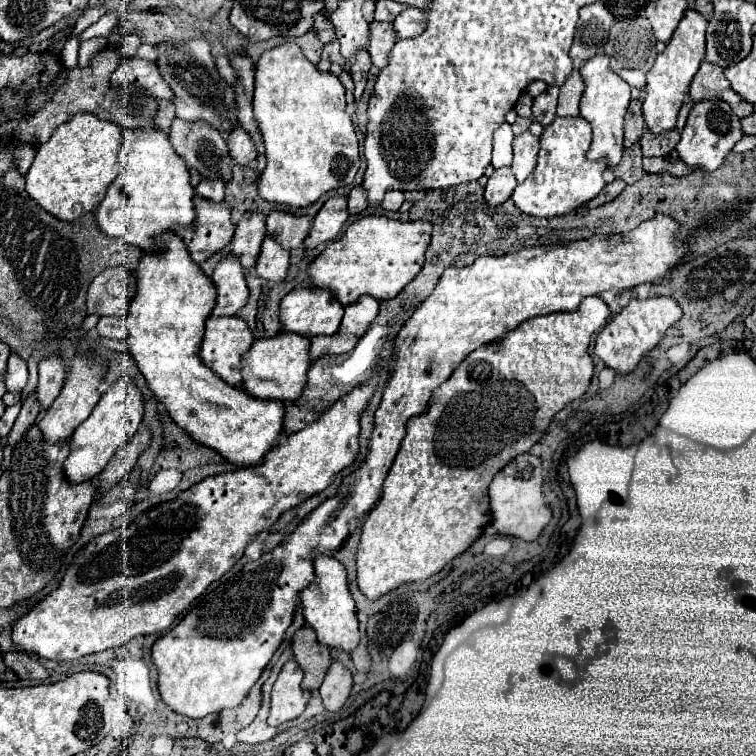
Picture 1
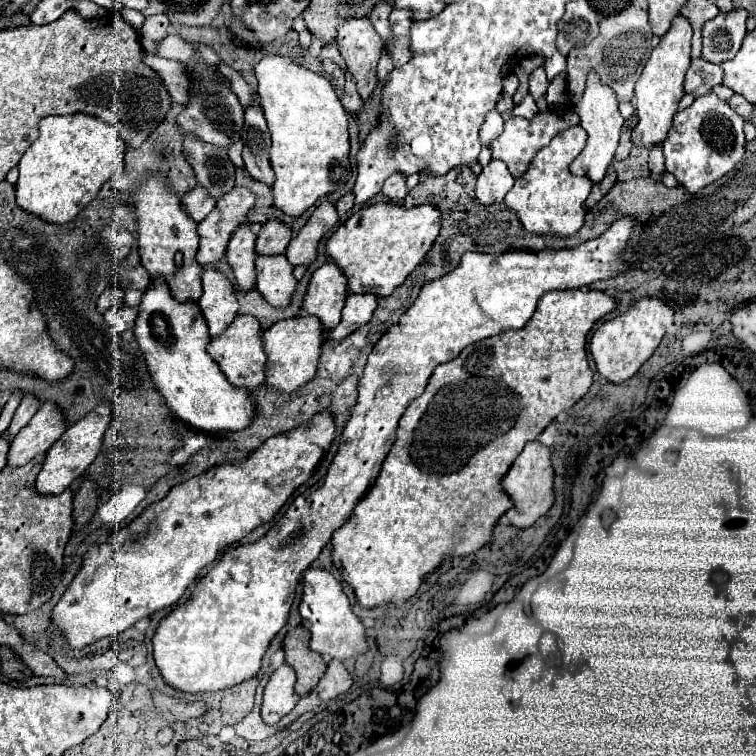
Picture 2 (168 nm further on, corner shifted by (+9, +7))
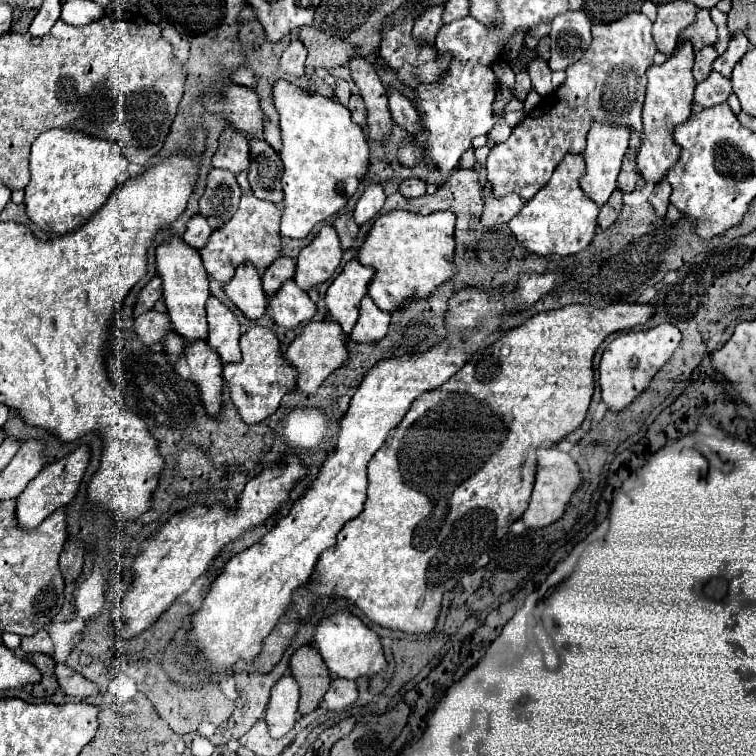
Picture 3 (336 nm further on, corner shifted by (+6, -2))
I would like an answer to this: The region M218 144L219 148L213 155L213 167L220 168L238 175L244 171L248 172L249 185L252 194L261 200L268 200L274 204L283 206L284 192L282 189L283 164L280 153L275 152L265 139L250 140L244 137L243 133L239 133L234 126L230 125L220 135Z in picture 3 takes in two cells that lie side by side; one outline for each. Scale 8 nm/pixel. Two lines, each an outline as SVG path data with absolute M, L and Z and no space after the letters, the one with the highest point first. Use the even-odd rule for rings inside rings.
M232 125L220 136L219 148L212 159L213 167L230 171L234 175L247 172L250 165L250 139L246 139Z
M265 139L250 140L249 185L252 194L261 200L268 200L283 206L282 189L283 164L280 153L275 152Z

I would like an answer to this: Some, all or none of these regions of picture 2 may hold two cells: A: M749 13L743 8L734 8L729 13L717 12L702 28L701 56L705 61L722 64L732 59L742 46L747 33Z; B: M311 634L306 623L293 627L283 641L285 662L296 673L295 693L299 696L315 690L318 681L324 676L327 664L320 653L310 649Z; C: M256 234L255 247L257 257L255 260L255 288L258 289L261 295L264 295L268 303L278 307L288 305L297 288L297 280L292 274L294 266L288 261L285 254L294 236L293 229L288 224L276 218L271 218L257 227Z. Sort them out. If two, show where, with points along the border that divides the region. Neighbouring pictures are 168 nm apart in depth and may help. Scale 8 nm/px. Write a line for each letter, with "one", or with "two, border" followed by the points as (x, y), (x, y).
A: one
B: one
C: two, border (257, 254), (271, 254), (284, 254)

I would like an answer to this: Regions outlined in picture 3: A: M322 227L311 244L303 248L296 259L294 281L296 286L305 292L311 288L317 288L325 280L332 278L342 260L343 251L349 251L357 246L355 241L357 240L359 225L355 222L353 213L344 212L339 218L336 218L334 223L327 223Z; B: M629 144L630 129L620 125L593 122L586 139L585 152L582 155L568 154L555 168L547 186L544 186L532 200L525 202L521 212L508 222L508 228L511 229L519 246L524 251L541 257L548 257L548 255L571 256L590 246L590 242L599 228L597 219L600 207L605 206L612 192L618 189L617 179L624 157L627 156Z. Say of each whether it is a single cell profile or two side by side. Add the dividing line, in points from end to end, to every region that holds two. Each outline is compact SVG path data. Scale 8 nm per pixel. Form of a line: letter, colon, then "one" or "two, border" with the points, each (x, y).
A: two, border (332, 223), (338, 237), (342, 251)
B: two, border (582, 154), (585, 171), (579, 187), (589, 200), (600, 206)

